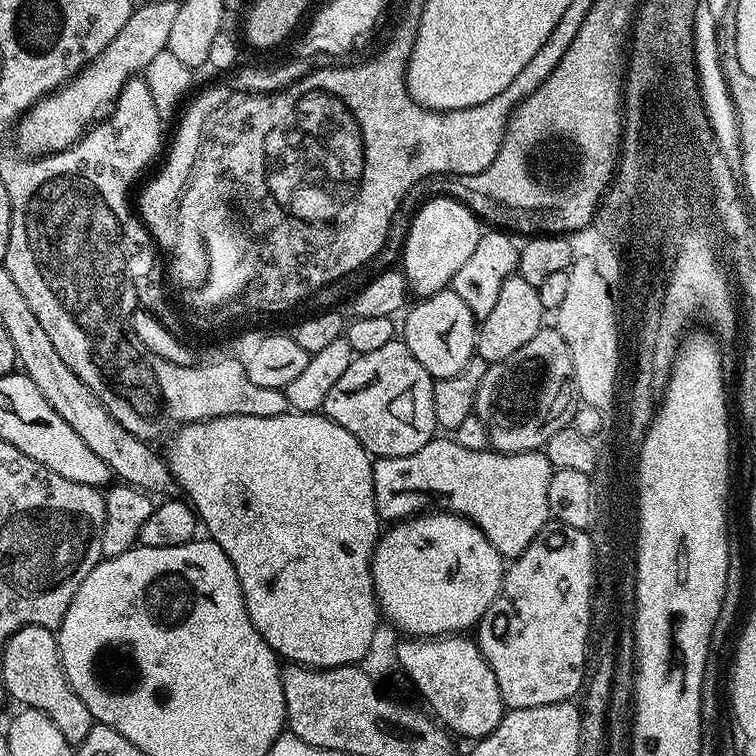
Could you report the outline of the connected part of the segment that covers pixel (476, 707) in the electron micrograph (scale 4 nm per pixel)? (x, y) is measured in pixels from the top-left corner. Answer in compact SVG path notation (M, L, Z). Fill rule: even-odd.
M453 634L404 638L401 641L396 648L396 660L401 670L416 687L417 694L429 704L427 707L431 715L449 733L475 742L495 730L506 713L506 705L498 690L498 678L494 678L494 670L490 670L475 639L464 634Z

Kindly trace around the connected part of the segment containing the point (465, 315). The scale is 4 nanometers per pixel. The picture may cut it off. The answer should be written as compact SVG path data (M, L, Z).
M450 290L435 292L432 296L425 296L415 301L417 304L412 309L407 309L408 317L402 320L402 339L422 362L425 370L432 375L433 380L450 378L470 362L470 358L476 355L476 338L478 335L478 322L470 314L466 302L458 298Z

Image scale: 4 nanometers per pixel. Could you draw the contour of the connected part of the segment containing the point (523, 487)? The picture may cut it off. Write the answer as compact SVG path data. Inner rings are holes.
M434 438L430 442L426 442L426 446L422 446L422 450L414 450L414 454L406 454L405 456L381 456L373 463L372 477L374 478L374 502L376 509L380 515L381 521L399 522L406 520L410 516L418 516L429 510L439 510L442 512L455 512L458 516L464 516L471 522L476 524L482 530L482 534L486 534L486 538L495 546L500 555L505 558L515 558L522 554L522 550L526 550L526 546L530 546L530 542L538 534L538 530L542 530L544 525L549 523L550 513L548 510L548 487L550 486L550 478L553 474L551 462L544 457L543 451L534 452L498 452L495 450L466 450L466 446L458 446L458 442L454 438L444 438L448 440L440 440Z

